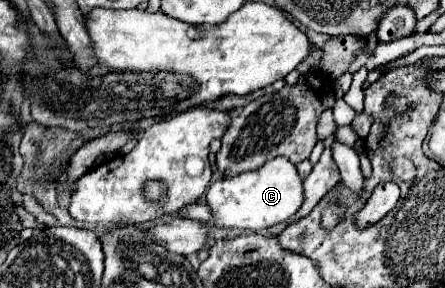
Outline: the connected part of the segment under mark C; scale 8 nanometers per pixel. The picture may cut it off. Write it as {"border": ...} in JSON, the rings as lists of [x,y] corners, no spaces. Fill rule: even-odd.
{"border":[[[285,157],[269,159],[265,167],[255,171],[245,171],[231,179],[219,179],[207,191],[207,205],[213,209],[215,225],[229,229],[259,231],[277,223],[285,223],[287,219],[295,217],[303,201],[303,179],[297,173],[297,167]]]}

